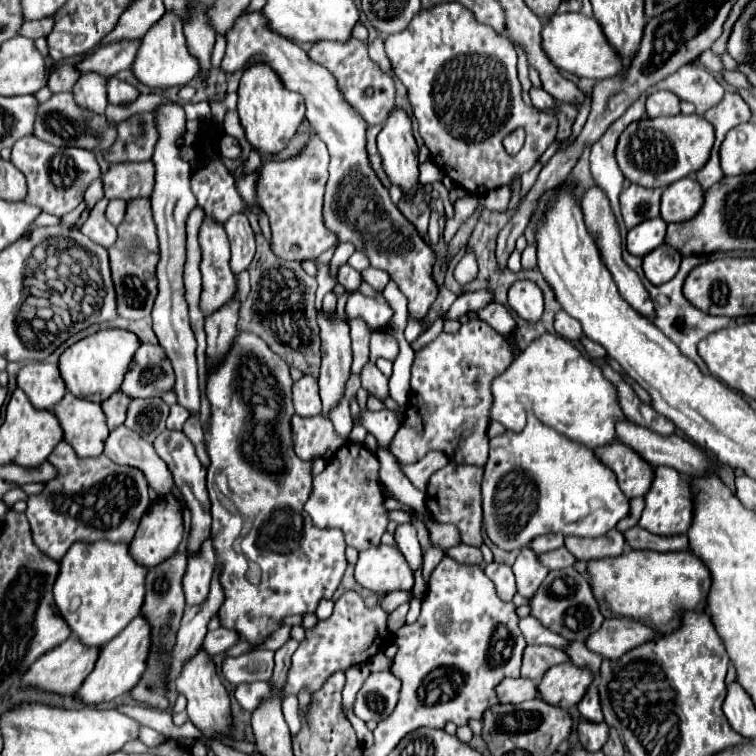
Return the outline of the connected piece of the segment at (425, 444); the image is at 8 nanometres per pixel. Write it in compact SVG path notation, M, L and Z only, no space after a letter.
M479 318L467 320L465 324L461 324L461 328L455 334L441 332L433 342L421 348L415 354L411 368L411 392L409 392L411 396L405 408L405 418L401 428L391 440L393 456L403 464L413 464L421 460L427 452L439 450L455 464L471 464L483 468L487 464L487 452L489 452L489 436L487 436L489 380L505 372L505 368L509 368L509 364L515 360L517 354L519 354L519 346L515 342L515 334L507 336L505 340L503 334L499 334Z

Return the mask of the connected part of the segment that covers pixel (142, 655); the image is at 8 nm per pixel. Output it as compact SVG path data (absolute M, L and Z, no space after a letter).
M139 614L133 618L133 622L127 624L127 628L123 628L123 632L119 632L109 644L101 648L101 656L95 664L95 670L87 676L87 680L79 688L81 700L87 704L111 702L113 698L135 688L147 670L149 650L151 650L151 626L143 618L143 614Z

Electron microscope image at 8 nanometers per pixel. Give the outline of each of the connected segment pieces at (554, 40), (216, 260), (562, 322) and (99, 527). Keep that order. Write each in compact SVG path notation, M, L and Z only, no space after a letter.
M581 12L555 14L553 18L549 18L545 22L541 38L543 38L543 42L541 42L543 52L549 56L549 60L557 68L561 68L565 72L571 72L575 76L603 80L603 78L617 76L617 72L621 70L621 60L619 60L617 52L613 52L613 48L607 44L605 34L601 32L597 20L589 18Z
M205 216L199 230L201 246L201 312L205 316L213 314L229 296L235 294L235 276L229 268L229 240L223 224L217 224L211 216Z
M559 310L555 314L555 332L571 342L579 342L579 338L583 336L581 332L581 324L577 320L573 320L565 310Z
M61 440L57 448L47 458L49 464L55 466L57 476L51 478L41 494L27 498L27 518L33 532L33 542L45 552L47 556L53 556L55 560L61 560L69 546L77 540L93 542L93 540L113 540L113 542L131 542L133 534L139 526L141 516L147 512L151 500L149 500L149 484L145 480L145 474L139 468L133 466L119 466L111 462L105 454L99 454L97 458L79 458L73 454L73 448Z

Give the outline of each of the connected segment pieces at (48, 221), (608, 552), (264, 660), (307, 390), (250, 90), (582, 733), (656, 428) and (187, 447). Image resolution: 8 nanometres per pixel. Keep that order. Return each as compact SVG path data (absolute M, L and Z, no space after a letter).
M43 212L43 214L39 214L39 216L35 218L35 222L25 230L23 236L27 236L29 232L33 232L33 230L39 228L39 226L51 226L51 224L59 224L59 218L57 218L57 216L47 216L47 214Z
M615 528L609 530L603 536L597 538L577 538L567 536L565 548L579 560L593 560L593 558L605 558L605 556L619 556L625 552L625 538Z
M261 648L241 654L237 658L225 658L221 664L221 674L231 686L239 686L243 682L269 680L269 676L273 674L273 652L263 652Z
M303 376L299 382L293 384L293 404L295 414L301 418L311 418L321 414L321 398L319 386L313 376Z
M247 68L243 72L241 84L239 84L239 100L237 100L237 112L239 112L239 122L245 130L245 138L259 152L261 158L269 158L279 154L289 140L295 136L299 124L305 120L305 104L297 92L289 92L281 88L277 76L273 76L271 68Z
M581 720L577 726L577 732L579 732L581 746L589 752L599 752L609 738L609 726L605 722L589 724L587 720Z
M601 364L601 370L603 370L603 376L615 386L619 406L621 406L621 410L625 412L625 416L627 416L629 420L633 420L635 424L645 426L645 428L649 428L649 430L653 430L653 432L657 432L657 434L663 434L663 436L673 434L673 430L675 430L673 422L667 420L665 416L661 416L659 412L655 412L651 406L643 404L643 402L637 398L635 390L633 390L611 366Z
M165 430L157 440L155 440L155 452L161 460L165 460L169 472L173 474L173 482L183 494L183 500L191 512L191 532L187 538L187 556L197 556L201 550L201 544L209 538L211 532L211 516L209 516L209 496L205 488L205 474L207 468L201 464L201 460L195 454L193 442L183 434L183 432L169 432Z

